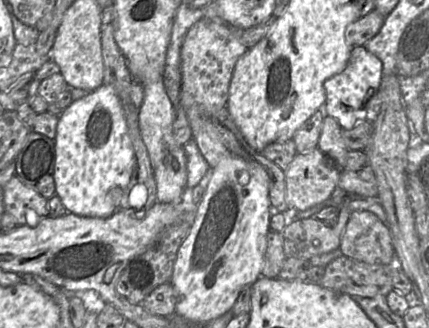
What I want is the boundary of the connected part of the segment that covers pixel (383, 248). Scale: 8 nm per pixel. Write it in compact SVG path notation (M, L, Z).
M352 211L339 249L346 257L370 265L394 265L395 250L390 229L369 211Z

